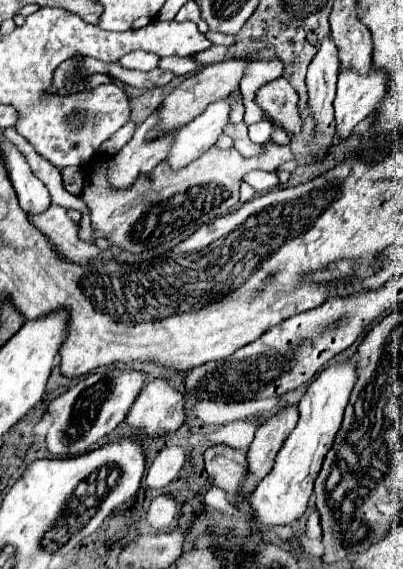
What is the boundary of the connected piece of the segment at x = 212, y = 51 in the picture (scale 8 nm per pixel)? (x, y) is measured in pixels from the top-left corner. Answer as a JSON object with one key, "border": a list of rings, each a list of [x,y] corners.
{"border":[[[212,45],[205,51],[196,53],[191,56],[192,59],[202,64],[214,64],[219,63],[221,60],[229,60],[231,56],[227,56],[227,48],[225,46]]]}

